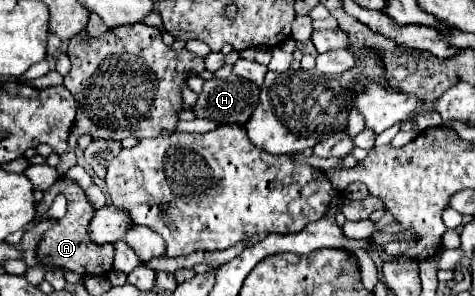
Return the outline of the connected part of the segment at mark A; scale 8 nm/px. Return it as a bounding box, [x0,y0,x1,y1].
[36,178,114,276]

